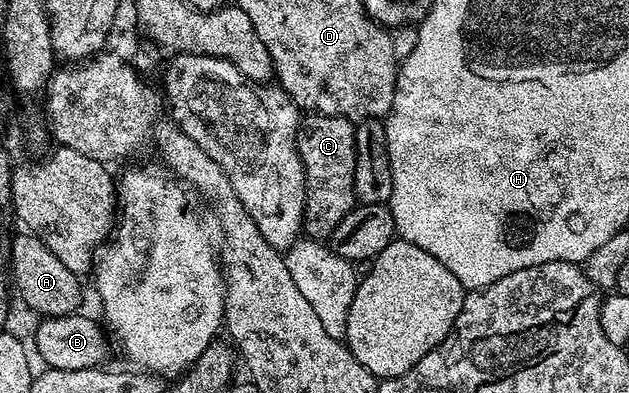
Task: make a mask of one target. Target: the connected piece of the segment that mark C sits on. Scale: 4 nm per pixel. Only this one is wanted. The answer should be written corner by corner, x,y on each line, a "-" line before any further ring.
310,114
301,121
298,130
298,153
306,179
306,213
302,226
307,237
319,242
330,238
337,224
356,207
355,127
355,121
344,116

